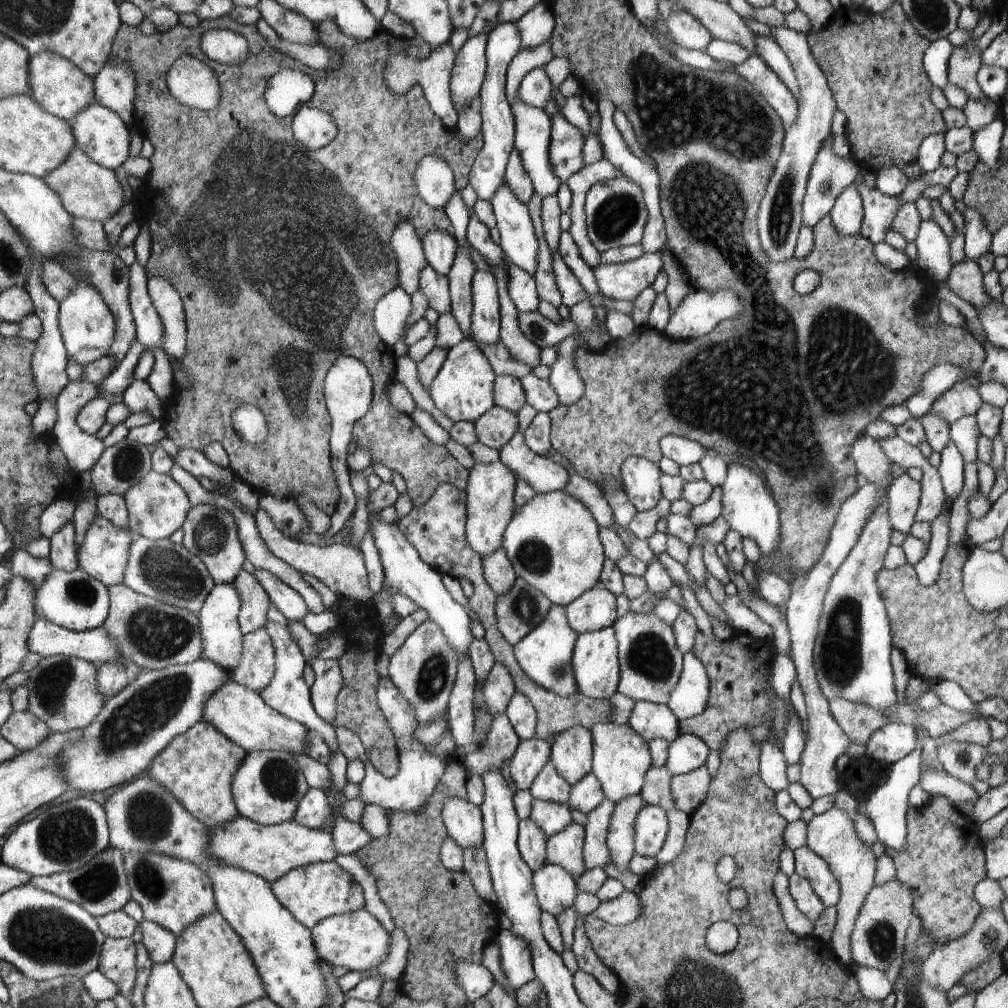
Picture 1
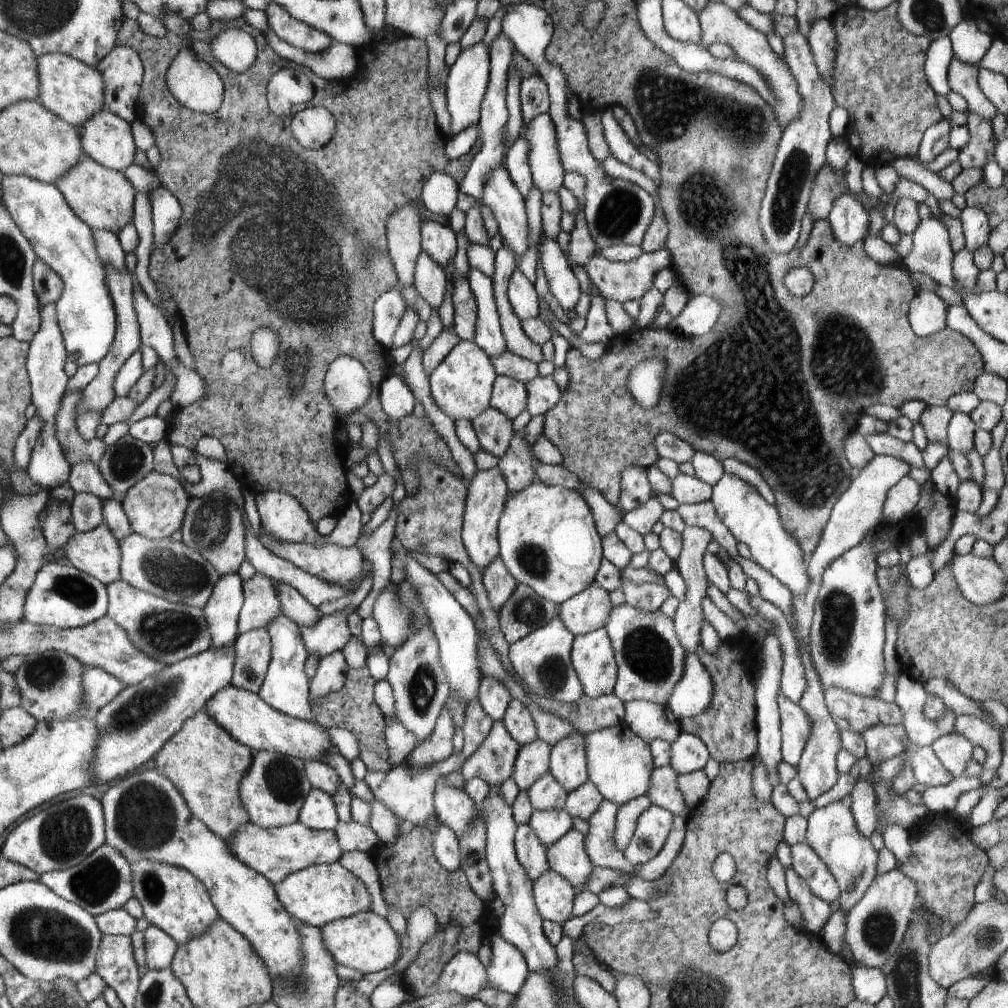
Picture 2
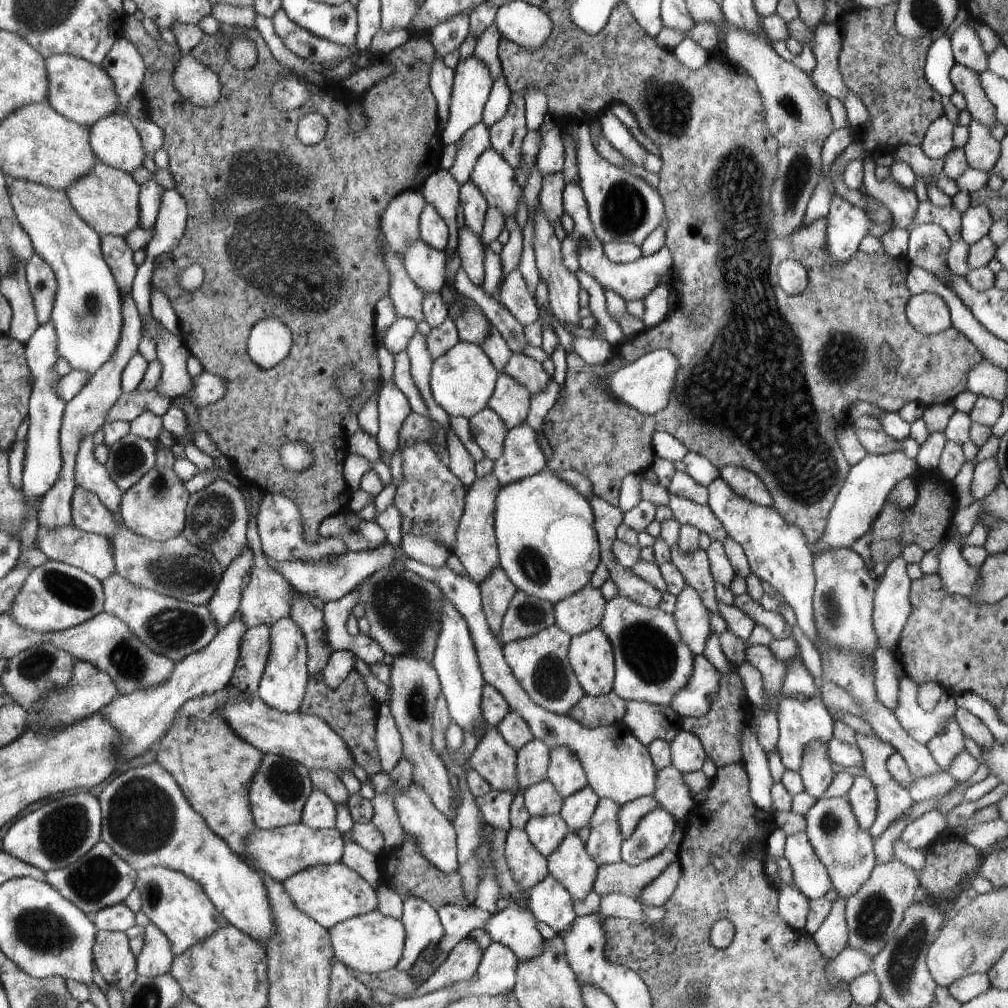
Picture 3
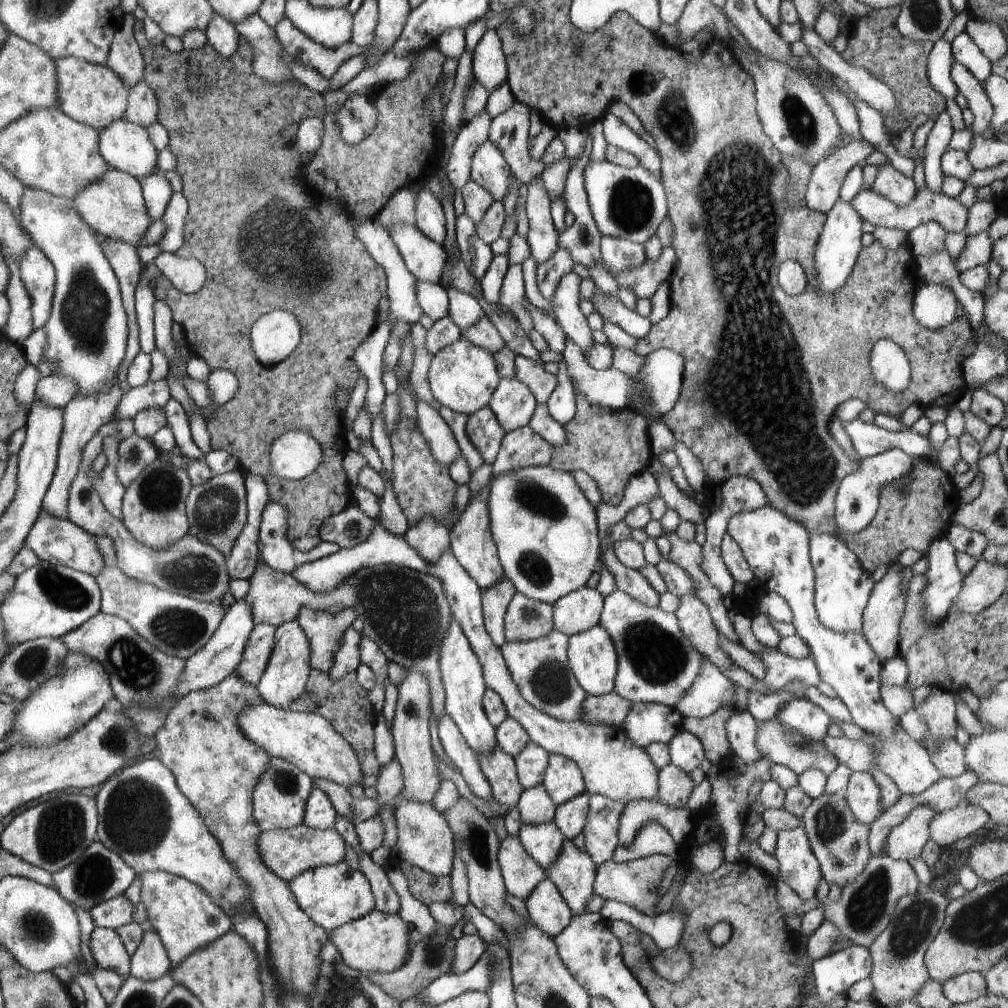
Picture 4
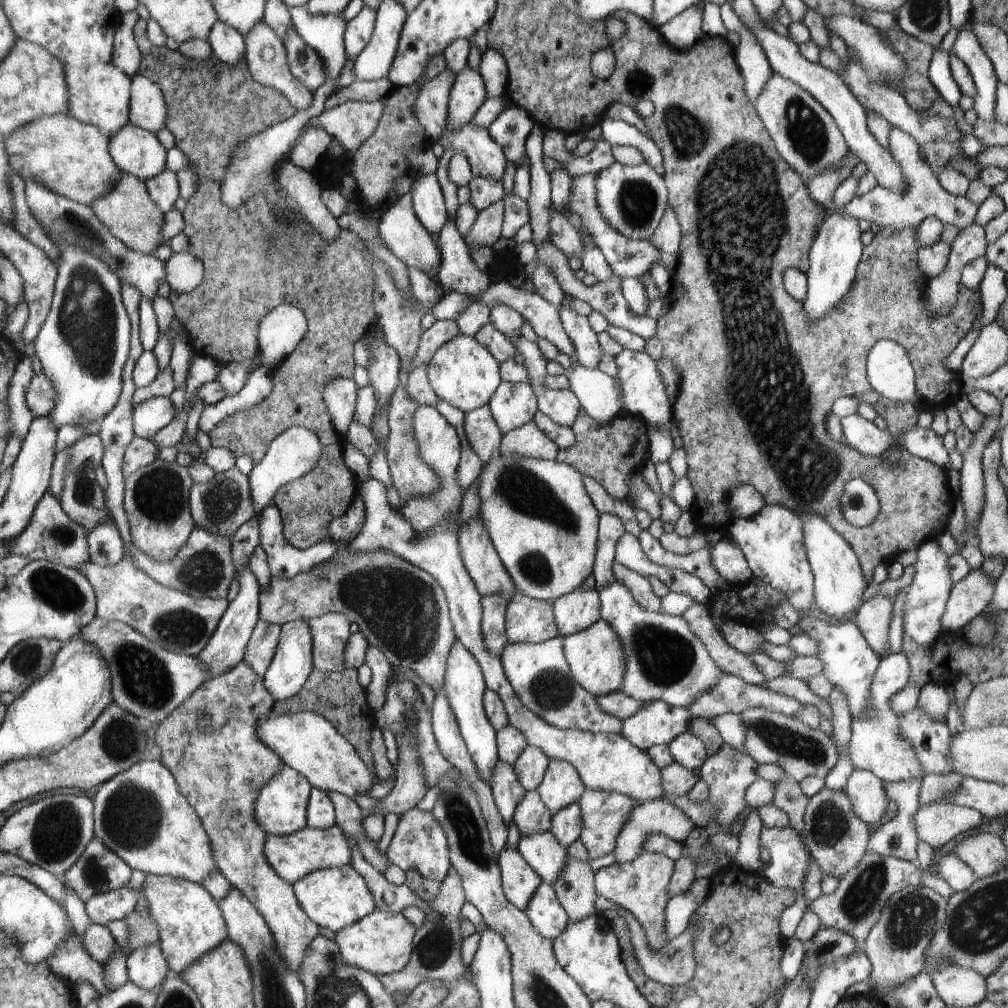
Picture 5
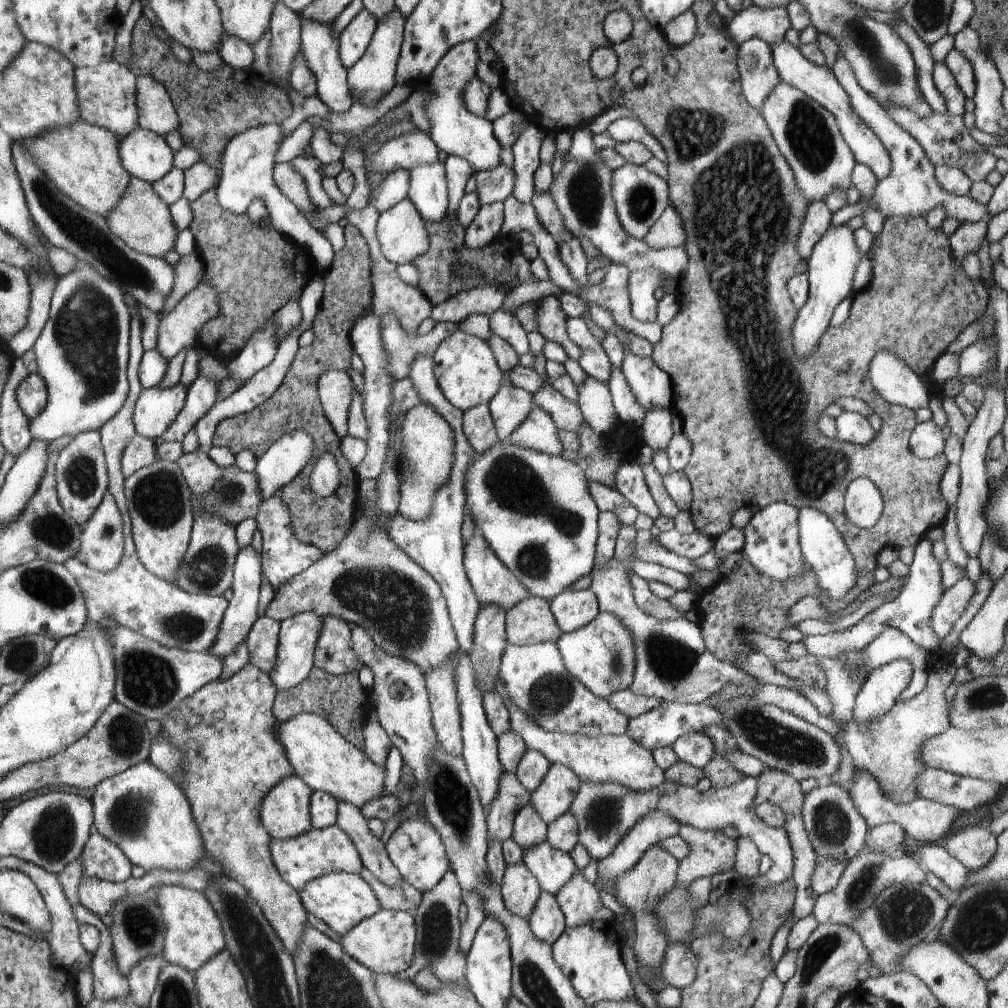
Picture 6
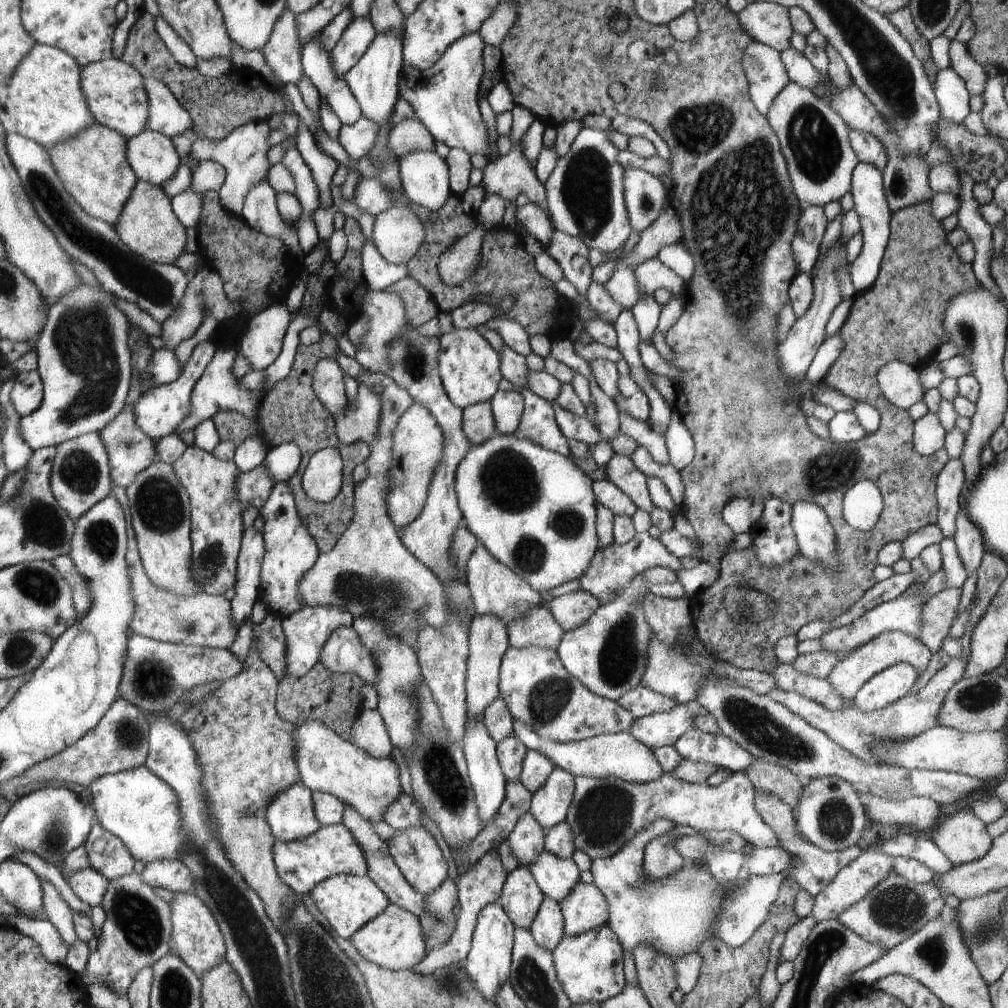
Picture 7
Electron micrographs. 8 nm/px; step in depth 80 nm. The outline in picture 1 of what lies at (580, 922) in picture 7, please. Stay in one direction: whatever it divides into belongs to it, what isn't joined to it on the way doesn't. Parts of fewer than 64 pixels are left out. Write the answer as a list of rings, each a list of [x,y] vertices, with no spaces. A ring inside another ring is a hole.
[[[572,820],[563,831],[547,838],[547,862],[561,866],[576,880],[587,869],[583,859],[584,839],[585,827]]]

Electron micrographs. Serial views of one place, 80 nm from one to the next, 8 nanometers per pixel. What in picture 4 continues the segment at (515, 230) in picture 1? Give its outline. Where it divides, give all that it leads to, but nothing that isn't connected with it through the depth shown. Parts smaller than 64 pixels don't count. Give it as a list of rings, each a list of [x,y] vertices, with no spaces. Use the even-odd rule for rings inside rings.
[[[490,140],[480,141],[472,156],[471,180],[488,190],[495,202],[503,202],[510,192],[510,174],[500,150]]]

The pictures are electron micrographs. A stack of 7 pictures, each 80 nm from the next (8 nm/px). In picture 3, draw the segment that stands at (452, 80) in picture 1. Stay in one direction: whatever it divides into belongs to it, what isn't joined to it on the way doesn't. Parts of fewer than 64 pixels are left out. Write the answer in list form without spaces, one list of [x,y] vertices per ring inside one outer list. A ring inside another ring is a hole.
[[[474,55],[459,62],[453,72],[456,76],[454,76],[454,86],[452,86],[452,94],[450,94],[450,116],[448,116],[446,128],[439,134],[444,147],[458,142],[466,130],[470,130],[472,126],[476,126],[478,122],[482,121],[484,106],[493,86],[486,64],[480,62]]]

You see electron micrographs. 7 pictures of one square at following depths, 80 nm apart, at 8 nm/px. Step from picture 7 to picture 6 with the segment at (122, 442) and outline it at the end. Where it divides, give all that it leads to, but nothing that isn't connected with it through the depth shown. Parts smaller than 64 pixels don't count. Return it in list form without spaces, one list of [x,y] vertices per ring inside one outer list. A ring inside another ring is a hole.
[[[136,433],[121,458],[121,471],[125,480],[137,470],[151,465],[157,458],[157,443]]]

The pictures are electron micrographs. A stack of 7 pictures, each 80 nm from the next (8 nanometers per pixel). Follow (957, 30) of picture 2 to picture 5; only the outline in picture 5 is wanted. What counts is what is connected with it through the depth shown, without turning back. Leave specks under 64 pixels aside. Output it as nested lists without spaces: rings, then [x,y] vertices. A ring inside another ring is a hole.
[[[965,27],[960,29],[950,53],[966,64],[972,76],[976,88],[973,110],[978,122],[996,123],[996,88],[999,79],[976,34]]]

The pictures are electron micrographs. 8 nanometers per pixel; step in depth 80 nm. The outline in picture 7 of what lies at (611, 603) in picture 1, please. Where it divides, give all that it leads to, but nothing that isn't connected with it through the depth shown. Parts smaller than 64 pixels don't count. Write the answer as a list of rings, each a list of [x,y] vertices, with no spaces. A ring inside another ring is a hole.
[[[581,589],[554,597],[547,604],[549,612],[560,624],[564,633],[583,626],[601,606],[598,598]]]

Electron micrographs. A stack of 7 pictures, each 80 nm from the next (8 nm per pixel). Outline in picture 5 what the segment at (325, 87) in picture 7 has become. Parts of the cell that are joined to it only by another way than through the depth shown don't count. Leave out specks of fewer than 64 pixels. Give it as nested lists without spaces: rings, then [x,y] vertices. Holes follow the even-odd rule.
[[[292,6],[288,12],[292,18],[293,30],[306,42],[306,46],[316,50],[324,62],[328,72],[324,84],[328,80],[338,80],[347,60],[344,48],[346,20],[340,14],[308,14],[305,6]]]

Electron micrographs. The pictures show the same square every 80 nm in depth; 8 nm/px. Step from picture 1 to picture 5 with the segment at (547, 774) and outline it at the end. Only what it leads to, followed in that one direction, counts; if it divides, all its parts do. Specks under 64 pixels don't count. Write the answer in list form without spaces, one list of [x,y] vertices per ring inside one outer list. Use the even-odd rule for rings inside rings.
[[[527,792],[516,808],[513,822],[519,838],[550,831],[550,812],[544,808],[544,802],[540,800],[538,792]]]

